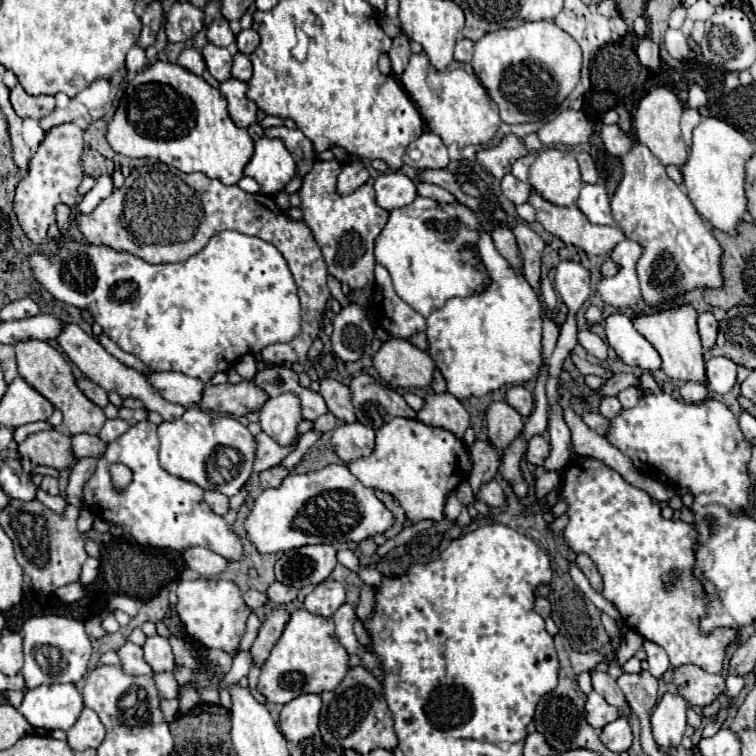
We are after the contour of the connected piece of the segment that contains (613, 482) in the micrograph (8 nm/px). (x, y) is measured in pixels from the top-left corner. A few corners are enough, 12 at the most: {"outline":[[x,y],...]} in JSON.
{"outline":[[602,461],[566,465],[574,553],[672,667],[722,673],[700,631],[696,525]]}

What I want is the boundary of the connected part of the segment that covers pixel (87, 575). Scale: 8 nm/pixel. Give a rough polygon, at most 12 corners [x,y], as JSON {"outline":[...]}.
{"outline":[[88,557],[80,574],[83,585],[98,576],[100,561]]}

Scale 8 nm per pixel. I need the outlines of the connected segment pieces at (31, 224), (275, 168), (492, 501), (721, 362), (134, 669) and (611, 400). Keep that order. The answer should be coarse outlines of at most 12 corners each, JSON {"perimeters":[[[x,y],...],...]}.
{"perimeters":[[[52,127],[16,187],[14,211],[34,243],[56,203],[80,199],[84,131]],[[262,137],[244,175],[276,195],[296,175],[282,141]],[[492,479],[480,487],[478,501],[504,505],[502,487]],[[706,361],[710,393],[728,393],[736,383],[736,363]],[[132,641],[118,649],[128,675],[152,675],[144,649]],[[602,397],[600,413],[606,419],[616,417],[622,407],[616,397]]]}

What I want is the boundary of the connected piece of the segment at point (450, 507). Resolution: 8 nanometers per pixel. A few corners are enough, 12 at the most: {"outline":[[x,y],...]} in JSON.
{"outline":[[456,493],[448,497],[444,517],[456,521],[460,515],[460,501]]}

